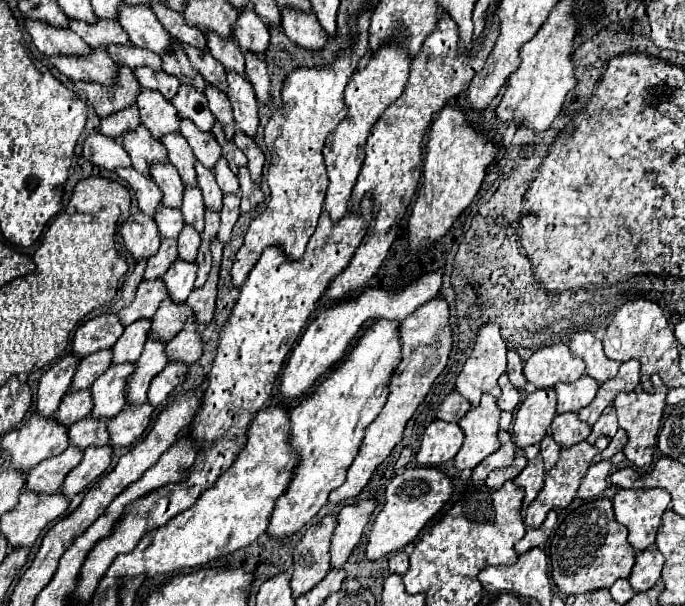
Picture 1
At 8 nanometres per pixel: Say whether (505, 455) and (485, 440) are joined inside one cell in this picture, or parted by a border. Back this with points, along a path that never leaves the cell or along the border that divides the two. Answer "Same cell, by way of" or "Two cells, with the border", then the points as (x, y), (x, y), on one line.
Two cells, with the border (473, 470), (487, 456), (499, 450), (501, 447), (501, 441), (498, 439), (500, 430)

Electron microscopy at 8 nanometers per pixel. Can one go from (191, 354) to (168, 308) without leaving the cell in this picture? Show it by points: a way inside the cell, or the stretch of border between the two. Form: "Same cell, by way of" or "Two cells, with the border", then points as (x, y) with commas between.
Two cells, with the border (168, 343), (173, 338), (175, 338), (175, 336), (183, 329), (185, 322), (187, 322), (187, 320), (192, 315)

